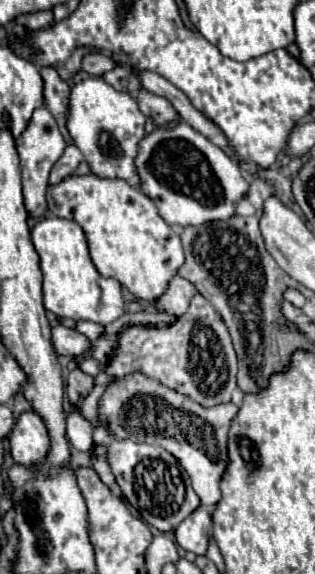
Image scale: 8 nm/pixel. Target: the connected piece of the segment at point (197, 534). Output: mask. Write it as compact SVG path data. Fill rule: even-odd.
M200 506L186 520L182 520L180 526L176 528L176 532L174 532L176 544L180 548L184 548L186 552L194 552L196 556L206 554L210 526L212 526L210 510L206 506Z

